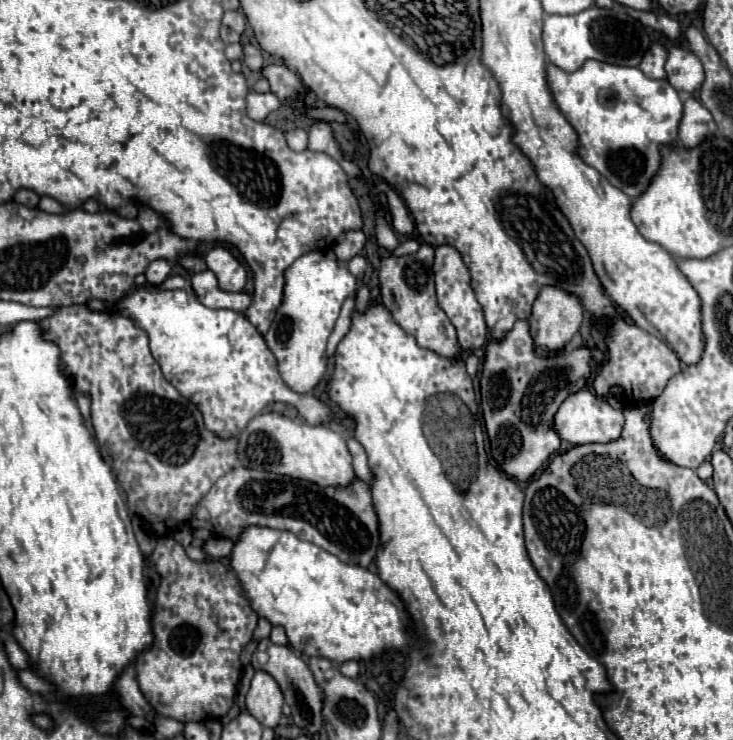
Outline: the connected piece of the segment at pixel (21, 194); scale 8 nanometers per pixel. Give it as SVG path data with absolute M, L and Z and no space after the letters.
M23 188L23 190L15 192L13 200L19 202L19 204L27 204L27 208L35 208L37 202L39 202L39 196L37 196L33 190L25 190L25 188Z

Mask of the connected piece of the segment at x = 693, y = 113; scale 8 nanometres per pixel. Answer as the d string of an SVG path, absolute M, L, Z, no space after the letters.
M689 98L683 108L683 118L679 124L679 142L685 148L695 148L695 144L701 144L707 136L715 136L717 126L713 122L713 116L707 108L703 108L697 100Z

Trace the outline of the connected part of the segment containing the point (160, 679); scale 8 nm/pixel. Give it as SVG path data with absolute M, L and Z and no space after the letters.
M163 536L153 550L151 562L161 576L161 584L153 608L153 648L139 654L135 662L137 682L143 696L157 710L157 714L181 722L201 722L207 716L222 718L235 702L236 688L243 666L241 652L252 640L259 616L251 610L243 596L241 584L233 570L221 560L191 560L183 546L171 536Z

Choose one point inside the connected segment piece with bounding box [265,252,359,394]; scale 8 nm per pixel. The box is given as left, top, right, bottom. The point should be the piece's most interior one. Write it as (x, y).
(316, 285)

